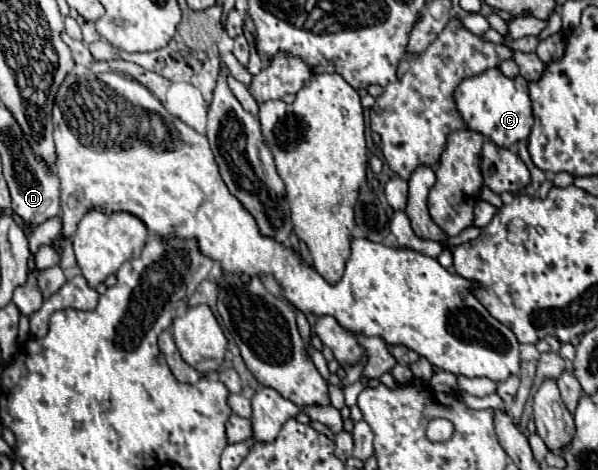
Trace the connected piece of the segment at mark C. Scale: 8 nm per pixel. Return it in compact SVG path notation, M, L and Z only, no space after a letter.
M488 69L486 73L472 79L464 79L458 85L456 103L468 129L482 133L500 147L512 147L514 143L530 135L534 119L532 119L528 83L522 77L508 79L500 73L500 69Z

